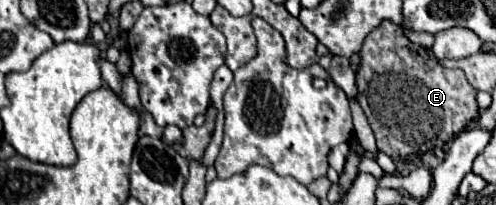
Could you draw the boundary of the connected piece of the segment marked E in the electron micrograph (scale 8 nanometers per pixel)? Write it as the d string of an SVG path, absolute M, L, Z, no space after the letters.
M383 21L365 39L361 49L361 69L357 73L357 89L359 105L369 119L379 151L393 159L405 159L409 155L421 155L443 147L445 141L453 139L453 135L461 133L469 121L479 117L477 91L465 79L465 73L461 69L441 67L431 49L411 43L403 35L403 29L391 21Z

